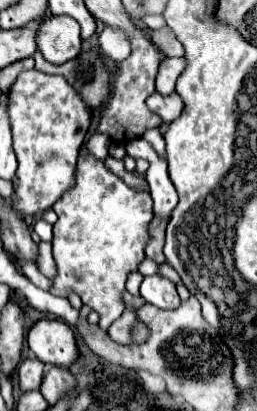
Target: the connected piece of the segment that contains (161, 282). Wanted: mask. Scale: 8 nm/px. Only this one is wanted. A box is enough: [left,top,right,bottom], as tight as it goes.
[140,276,180,310]

